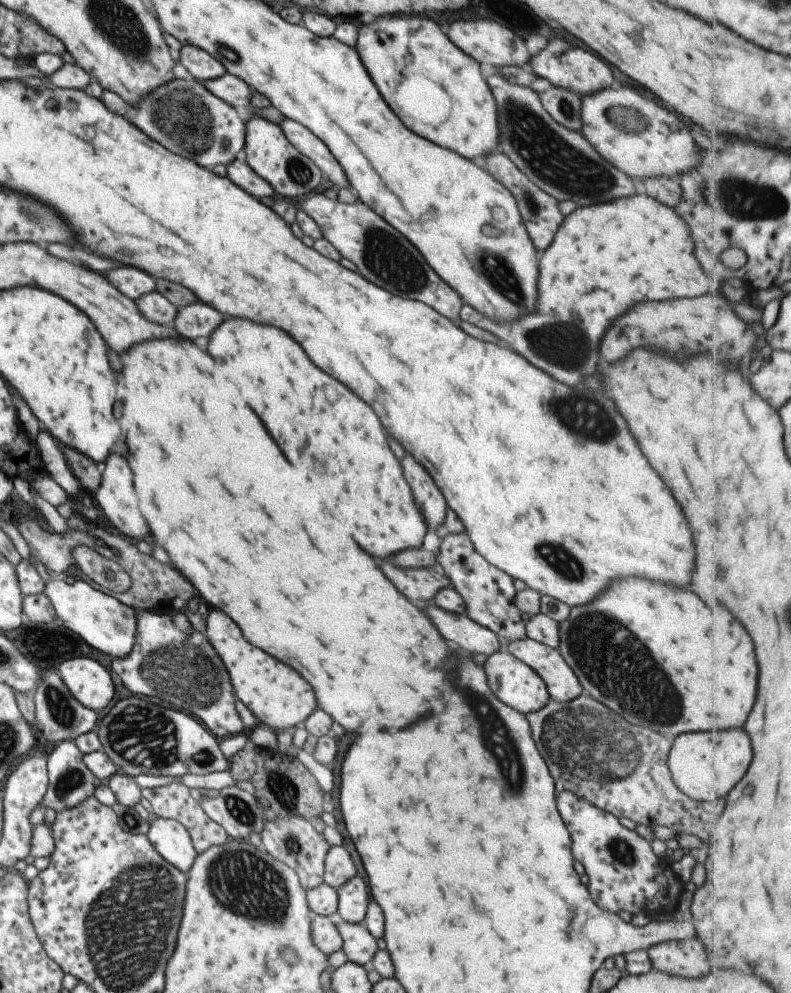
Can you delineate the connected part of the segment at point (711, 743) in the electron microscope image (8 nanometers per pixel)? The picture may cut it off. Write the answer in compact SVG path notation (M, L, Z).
M742 728L682 734L671 744L668 766L672 780L686 796L696 801L722 800L728 796L746 778L754 760L752 738Z

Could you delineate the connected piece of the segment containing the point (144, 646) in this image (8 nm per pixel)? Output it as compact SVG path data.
M135 609L134 648L126 658L113 657L112 664L106 664L107 667L120 676L132 694L146 694L138 692L138 678L144 680L148 688L152 688L152 694L146 696L160 698L162 704L172 704L174 708L190 712L190 716L198 716L198 720L220 740L242 732L245 726L236 711L236 696L230 675L206 635L196 630L178 630L172 619L173 614Z

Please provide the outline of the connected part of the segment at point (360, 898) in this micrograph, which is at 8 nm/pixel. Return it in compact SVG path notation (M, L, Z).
M360 876L352 877L338 889L336 917L349 923L362 923L368 914L368 886Z

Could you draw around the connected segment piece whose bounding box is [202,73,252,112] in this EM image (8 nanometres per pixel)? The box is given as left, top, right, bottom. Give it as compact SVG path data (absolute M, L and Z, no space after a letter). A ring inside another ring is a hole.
M226 73L216 80L202 81L202 84L214 96L241 112L251 107L250 91L252 88L237 76Z

